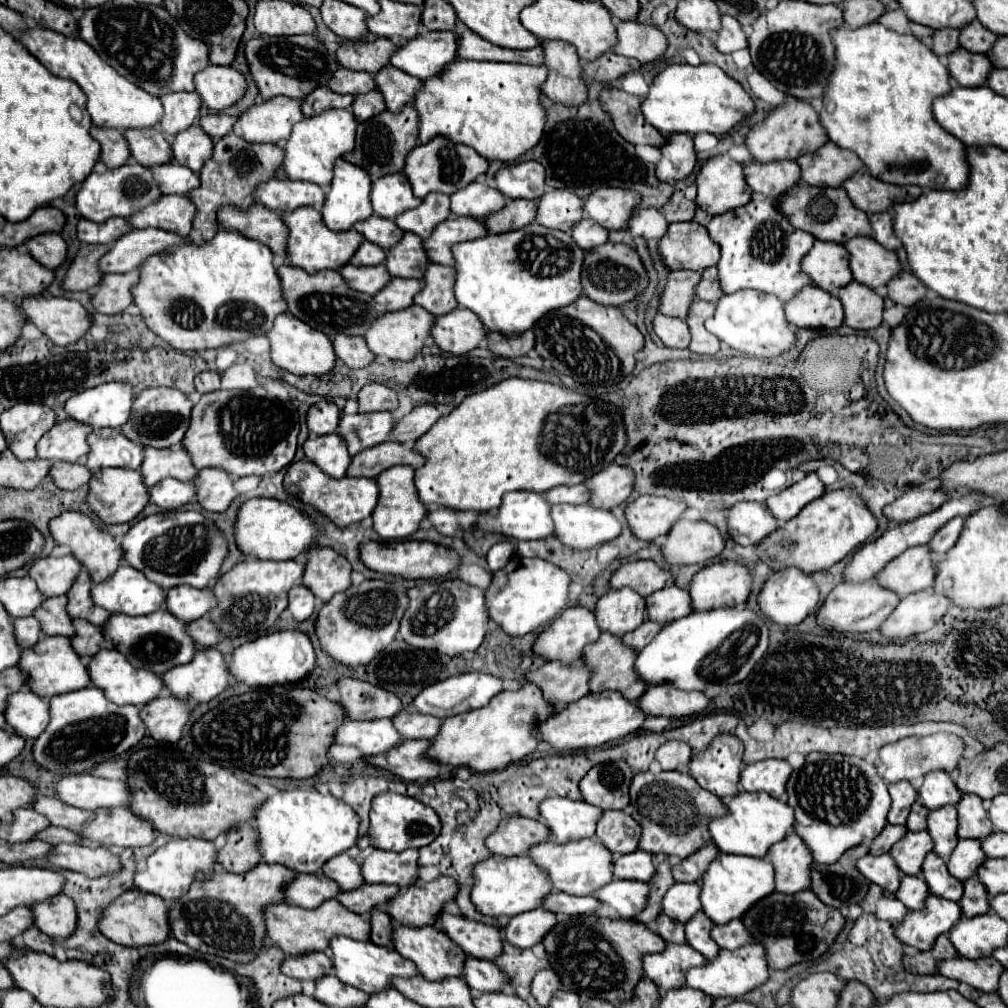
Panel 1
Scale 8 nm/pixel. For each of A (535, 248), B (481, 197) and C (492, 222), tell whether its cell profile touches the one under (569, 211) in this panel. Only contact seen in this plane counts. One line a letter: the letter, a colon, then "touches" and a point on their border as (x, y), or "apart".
A: touches (549, 227)
B: apart
C: touches (535, 210)

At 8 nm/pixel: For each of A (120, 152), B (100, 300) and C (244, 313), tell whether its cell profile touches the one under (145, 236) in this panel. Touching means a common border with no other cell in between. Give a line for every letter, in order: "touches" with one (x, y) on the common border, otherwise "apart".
A: apart
B: touches (119, 273)
C: touches (162, 251)

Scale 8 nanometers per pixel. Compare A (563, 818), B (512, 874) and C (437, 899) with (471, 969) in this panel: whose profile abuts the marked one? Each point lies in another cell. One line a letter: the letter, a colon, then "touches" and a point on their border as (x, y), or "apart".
A: apart
B: apart
C: apart

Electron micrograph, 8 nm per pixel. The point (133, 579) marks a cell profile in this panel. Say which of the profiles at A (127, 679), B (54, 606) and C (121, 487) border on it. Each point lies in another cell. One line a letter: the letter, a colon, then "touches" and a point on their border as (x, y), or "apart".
A: apart
B: apart
C: apart

